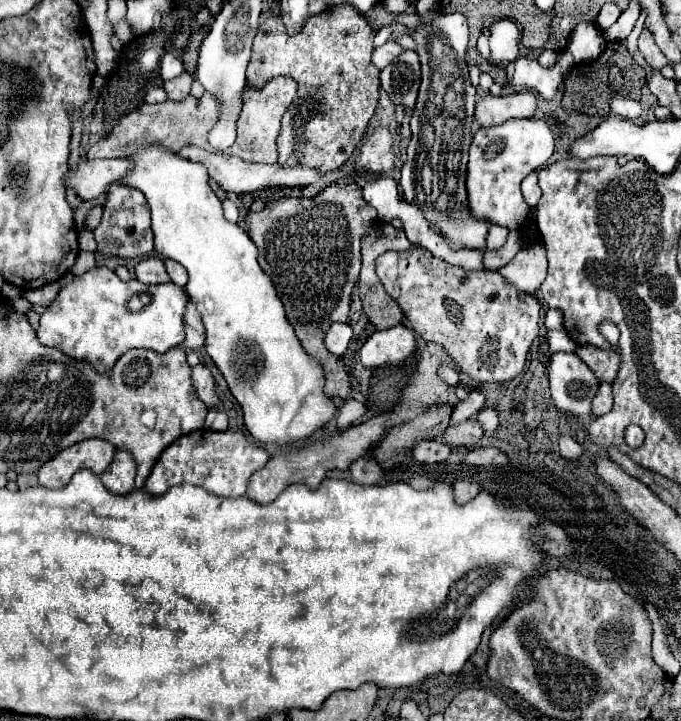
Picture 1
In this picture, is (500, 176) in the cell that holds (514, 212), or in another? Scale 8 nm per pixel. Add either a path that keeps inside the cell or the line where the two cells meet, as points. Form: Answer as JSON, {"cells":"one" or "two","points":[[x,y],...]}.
{"cells":"one","points":[[505,191]]}

